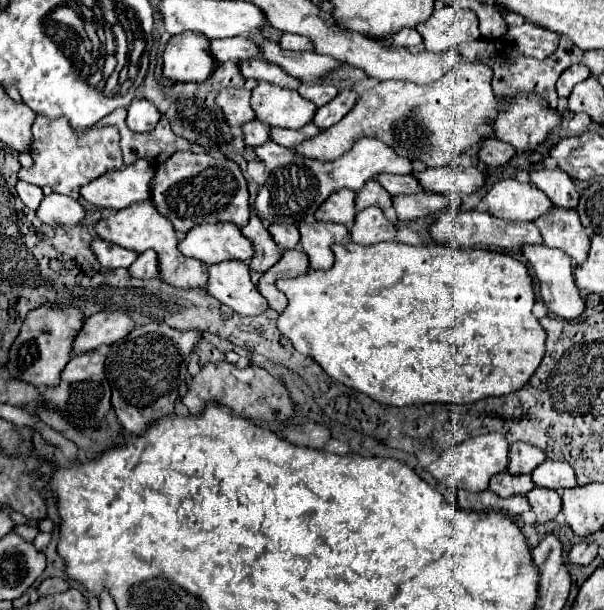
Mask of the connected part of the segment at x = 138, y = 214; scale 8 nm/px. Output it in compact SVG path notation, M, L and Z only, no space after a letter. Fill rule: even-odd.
M150 200L132 204L120 212L116 212L110 218L102 218L96 224L96 232L102 240L118 244L122 248L134 250L134 252L144 252L146 248L152 248L158 254L160 260L160 280L168 282L170 286L176 288L204 288L208 282L208 270L200 260L192 260L186 258L180 250L178 250L178 238L174 232L174 226L168 222L168 218L164 218L160 212L156 212L156 208L152 206Z

